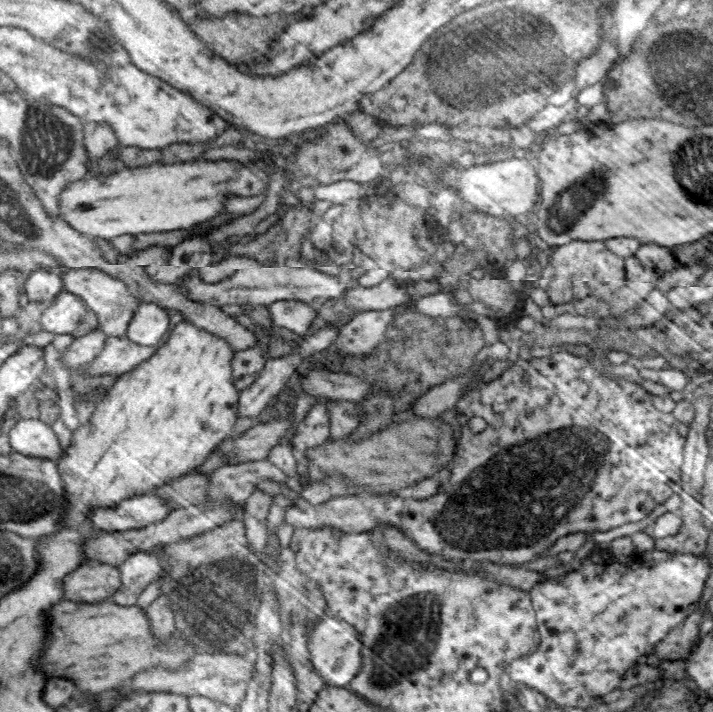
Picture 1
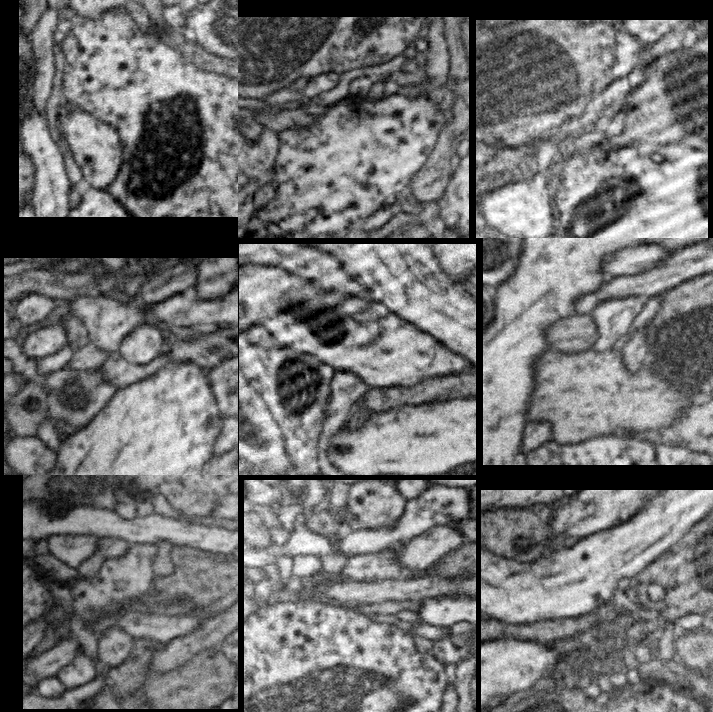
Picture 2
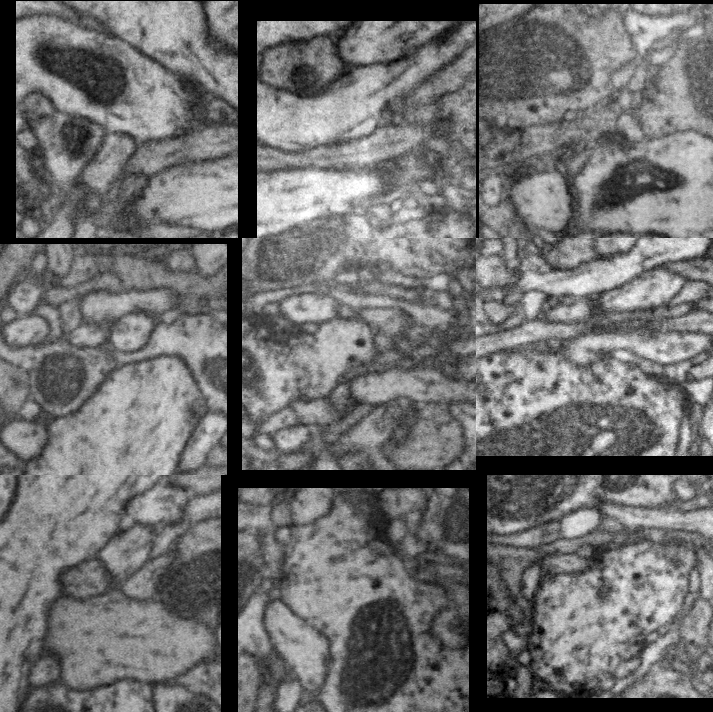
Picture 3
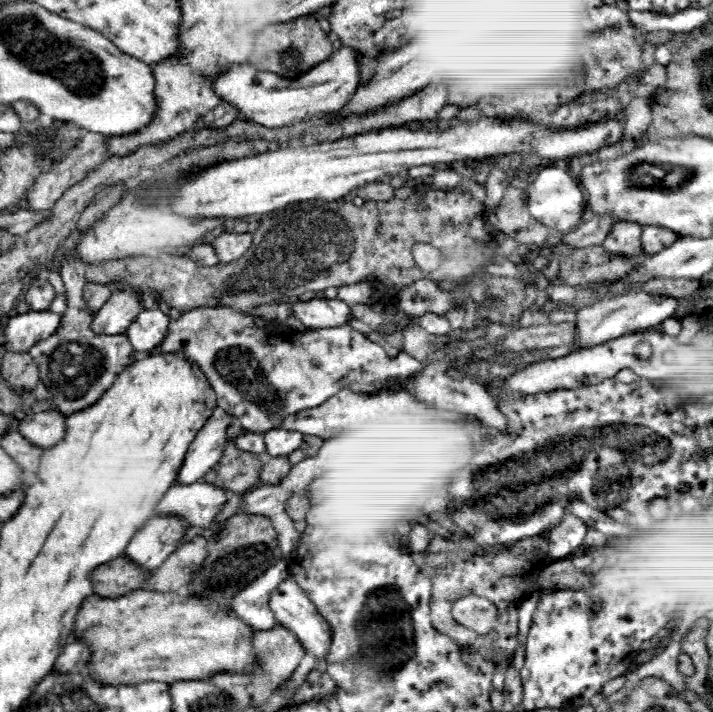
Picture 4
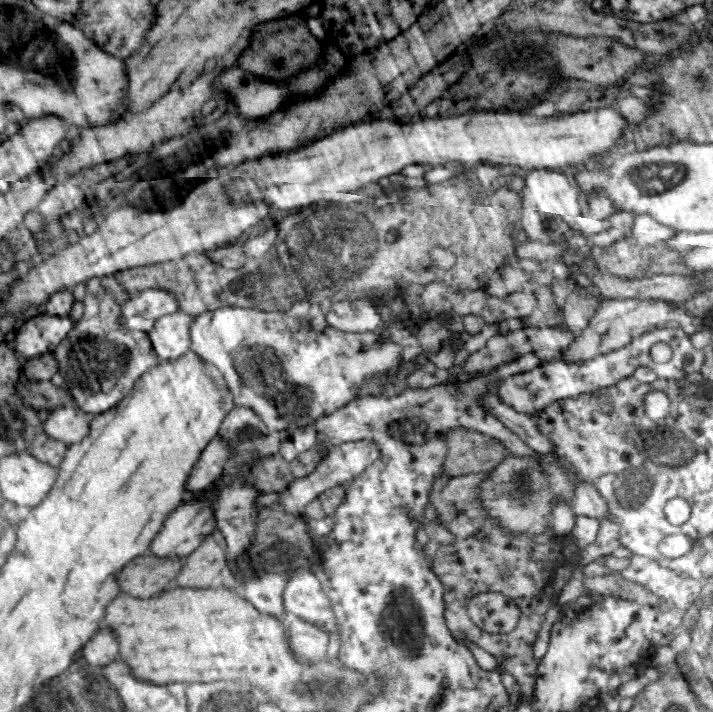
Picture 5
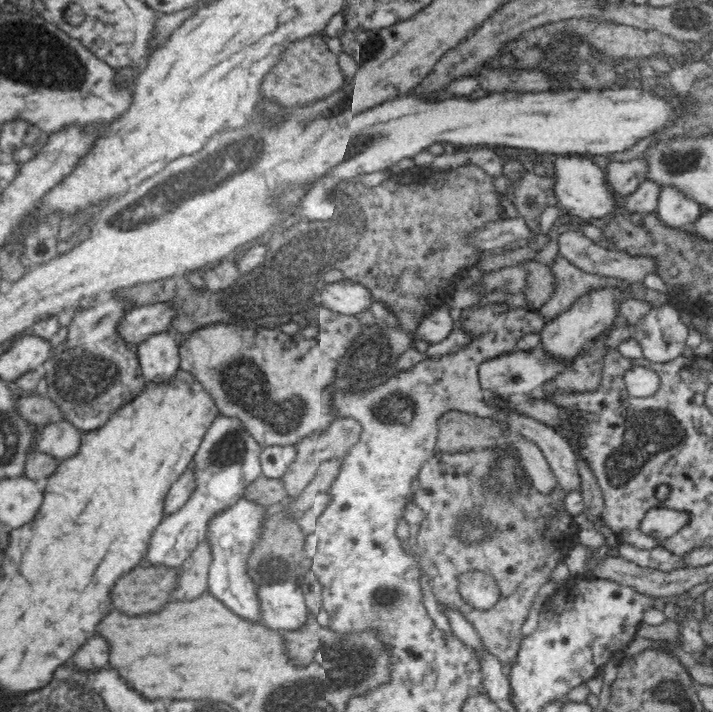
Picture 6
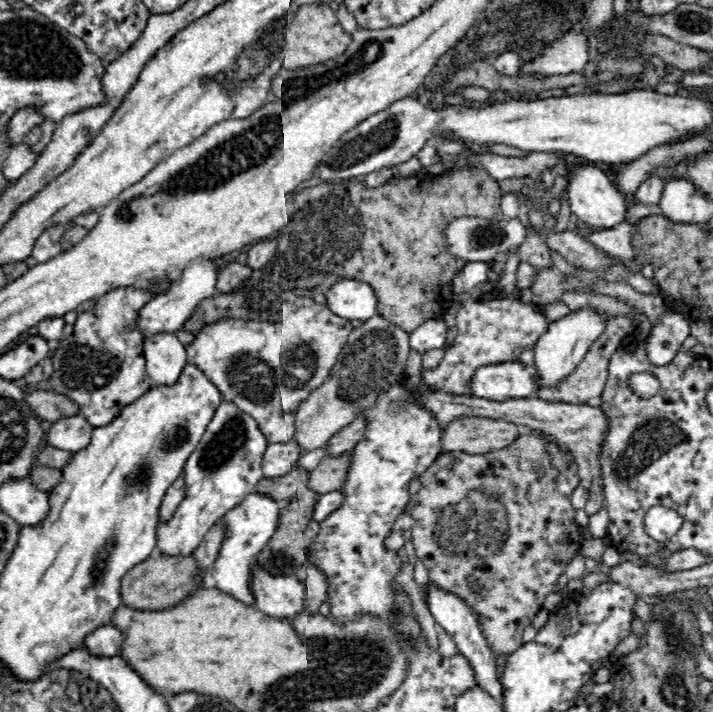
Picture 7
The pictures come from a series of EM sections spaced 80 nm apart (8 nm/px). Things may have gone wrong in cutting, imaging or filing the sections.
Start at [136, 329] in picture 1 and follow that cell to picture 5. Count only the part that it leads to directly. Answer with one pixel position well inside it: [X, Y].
[170, 337]

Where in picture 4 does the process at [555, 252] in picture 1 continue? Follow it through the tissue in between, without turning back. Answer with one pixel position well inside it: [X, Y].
[623, 240]

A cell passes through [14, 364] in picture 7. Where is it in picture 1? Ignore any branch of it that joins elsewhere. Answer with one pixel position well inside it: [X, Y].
[64, 315]

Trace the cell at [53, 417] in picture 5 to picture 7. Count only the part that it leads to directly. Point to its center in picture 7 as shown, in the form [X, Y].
[70, 435]

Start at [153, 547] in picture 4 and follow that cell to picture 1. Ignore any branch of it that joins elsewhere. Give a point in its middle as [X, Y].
[138, 572]

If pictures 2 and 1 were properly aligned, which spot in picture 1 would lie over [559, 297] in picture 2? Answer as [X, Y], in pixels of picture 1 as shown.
[91, 545]

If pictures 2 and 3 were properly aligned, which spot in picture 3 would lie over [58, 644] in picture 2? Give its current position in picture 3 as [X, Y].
[277, 405]

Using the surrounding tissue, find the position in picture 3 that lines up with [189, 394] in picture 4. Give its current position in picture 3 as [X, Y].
[178, 400]

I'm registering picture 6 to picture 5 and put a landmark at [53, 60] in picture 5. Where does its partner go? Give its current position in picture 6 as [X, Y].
[69, 80]

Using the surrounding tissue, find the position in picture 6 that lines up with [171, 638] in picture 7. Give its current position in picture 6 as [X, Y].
[170, 641]

